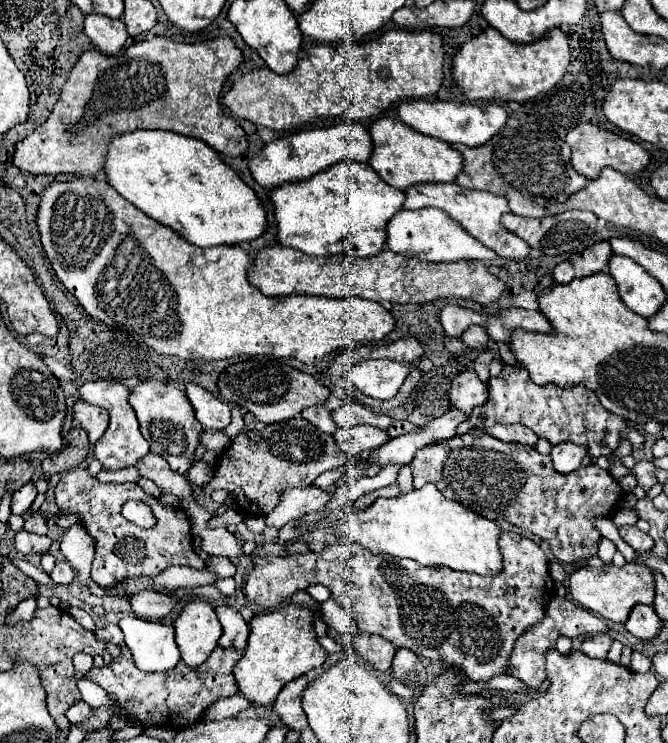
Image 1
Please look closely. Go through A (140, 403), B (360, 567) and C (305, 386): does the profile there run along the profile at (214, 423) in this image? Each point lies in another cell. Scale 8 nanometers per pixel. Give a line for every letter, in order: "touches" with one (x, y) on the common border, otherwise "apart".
A: touches (194, 410)
B: apart
C: touches (225, 402)

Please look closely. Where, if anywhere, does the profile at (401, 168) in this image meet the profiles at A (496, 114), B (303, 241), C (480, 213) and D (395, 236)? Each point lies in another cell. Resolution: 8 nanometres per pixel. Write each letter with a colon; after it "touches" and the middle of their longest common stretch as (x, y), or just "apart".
A: touches (424, 133)
B: touches (383, 178)
C: touches (427, 182)
D: apart

